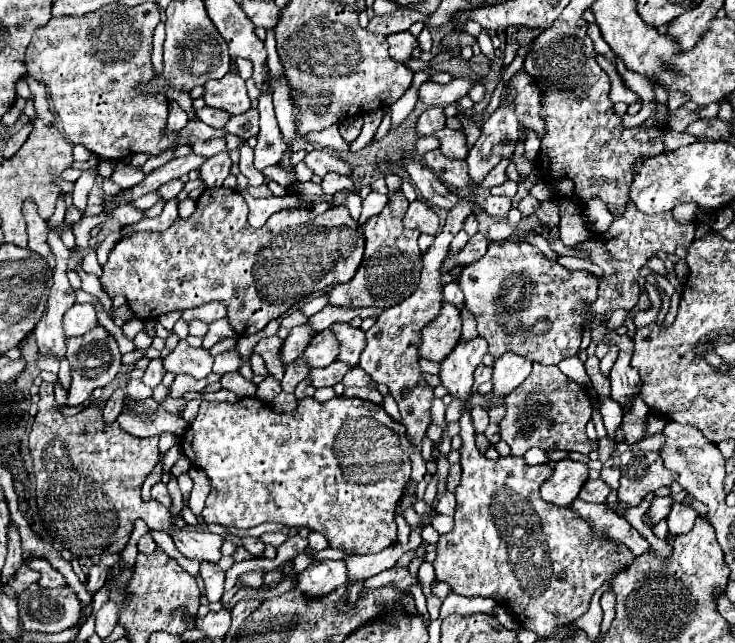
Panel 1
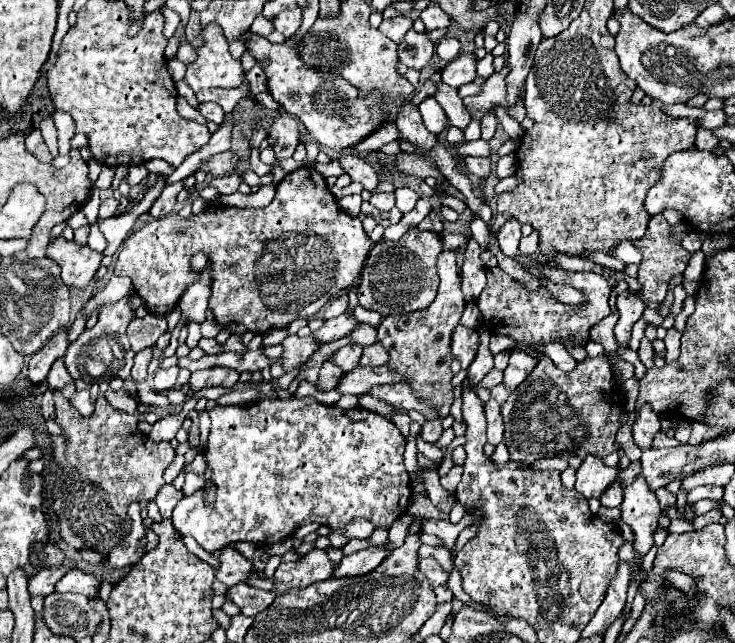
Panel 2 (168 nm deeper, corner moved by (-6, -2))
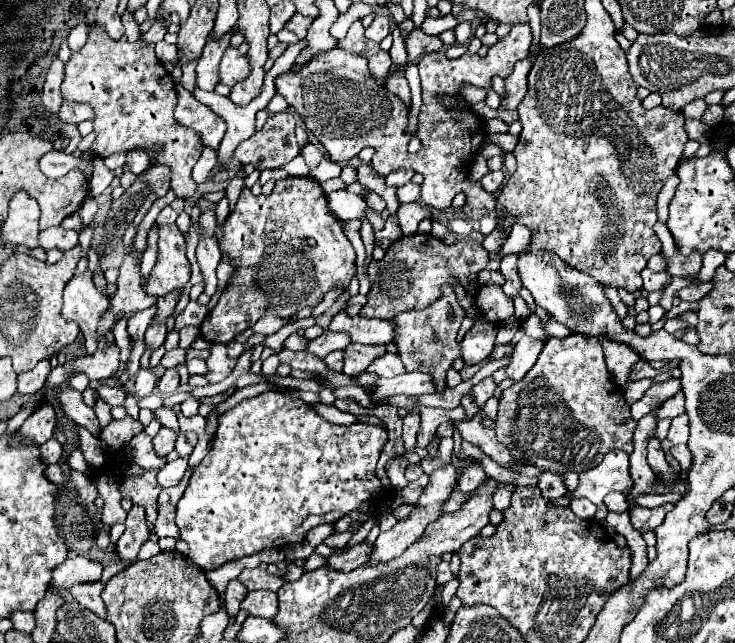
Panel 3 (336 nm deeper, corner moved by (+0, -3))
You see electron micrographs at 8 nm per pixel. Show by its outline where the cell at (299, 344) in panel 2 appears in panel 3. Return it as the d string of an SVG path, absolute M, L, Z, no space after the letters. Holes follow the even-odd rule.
M324 332L322 336L318 336L316 340L308 342L308 352L312 352L318 358L324 358L326 354L334 352L334 350L344 350L352 344L348 332Z

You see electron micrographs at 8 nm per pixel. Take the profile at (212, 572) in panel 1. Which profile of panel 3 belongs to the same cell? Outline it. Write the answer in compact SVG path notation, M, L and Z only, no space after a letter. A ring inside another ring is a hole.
M250 592L246 600L242 602L242 608L250 612L250 616L264 616L264 618L274 618L278 614L278 596L276 592Z

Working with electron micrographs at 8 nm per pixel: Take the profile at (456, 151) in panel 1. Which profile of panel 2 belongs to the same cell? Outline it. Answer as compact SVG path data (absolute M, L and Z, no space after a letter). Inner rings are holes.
M468 155L462 161L464 161L464 165L470 173L474 173L478 177L488 177L490 175L490 165L492 165L490 157L470 157Z

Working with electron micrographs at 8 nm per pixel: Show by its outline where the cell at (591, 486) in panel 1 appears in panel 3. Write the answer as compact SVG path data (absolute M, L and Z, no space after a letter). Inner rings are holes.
M610 492L606 498L604 498L604 504L608 506L608 510L612 512L626 512L630 504L626 504L626 498L622 492Z

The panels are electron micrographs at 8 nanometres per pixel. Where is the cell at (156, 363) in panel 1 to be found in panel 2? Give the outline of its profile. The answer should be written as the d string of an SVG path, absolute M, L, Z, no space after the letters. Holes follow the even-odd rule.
M178 367L158 369L156 375L154 375L154 389L156 389L156 391L172 389L172 387L176 385L176 377L178 377Z

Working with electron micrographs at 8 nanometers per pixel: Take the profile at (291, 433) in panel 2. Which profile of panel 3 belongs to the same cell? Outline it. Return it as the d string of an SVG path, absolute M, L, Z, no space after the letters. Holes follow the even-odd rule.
M268 390L262 392L250 400L242 400L238 406L234 406L232 410L228 410L226 414L220 416L220 424L212 442L210 452L204 456L204 460L194 468L194 474L190 478L190 484L184 492L184 496L178 502L178 510L176 510L176 524L180 528L180 538L184 542L188 542L188 558L198 564L204 570L216 570L222 564L230 562L230 560L238 560L256 552L262 552L266 548L284 548L294 543L300 543L305 540L308 531L317 525L324 523L324 514L332 512L332 510L342 510L342 514L350 514L352 510L358 510L360 504L370 502L372 500L372 492L388 492L384 490L384 486L380 484L380 480L374 474L378 456L386 444L386 430L382 426L370 426L370 424L352 424L352 426L336 426L326 422L322 416L318 416L314 412L312 406L304 404L300 398L294 396L284 396L276 390Z

